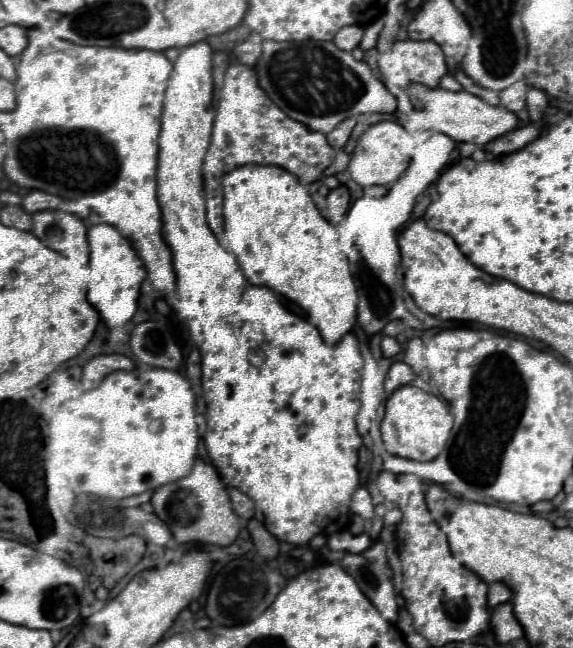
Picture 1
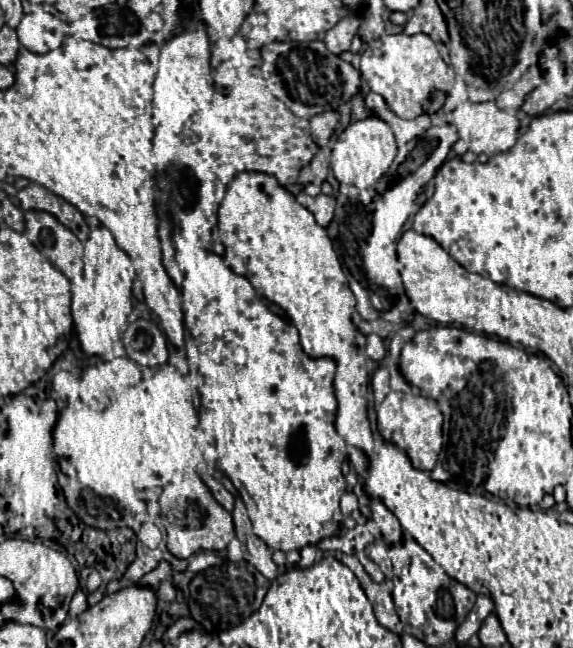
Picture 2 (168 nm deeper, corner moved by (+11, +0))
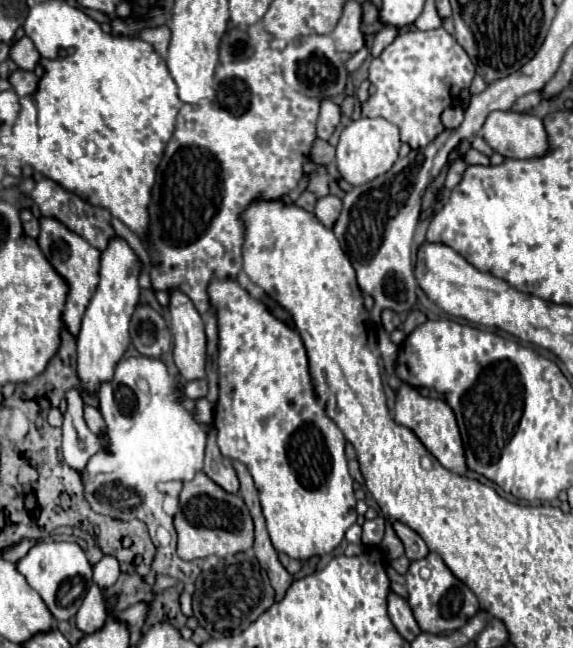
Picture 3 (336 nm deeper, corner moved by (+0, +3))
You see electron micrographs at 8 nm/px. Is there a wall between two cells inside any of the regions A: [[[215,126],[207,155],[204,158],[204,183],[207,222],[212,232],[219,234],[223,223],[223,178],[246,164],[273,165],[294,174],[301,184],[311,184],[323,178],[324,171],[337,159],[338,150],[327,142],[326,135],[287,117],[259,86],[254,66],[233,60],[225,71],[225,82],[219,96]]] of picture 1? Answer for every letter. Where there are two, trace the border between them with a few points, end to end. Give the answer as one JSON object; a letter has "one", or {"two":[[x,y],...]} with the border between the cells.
{"A":"one"}

